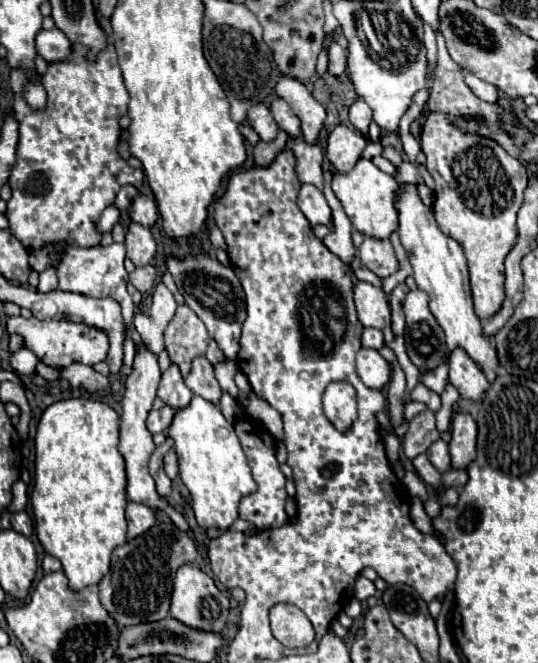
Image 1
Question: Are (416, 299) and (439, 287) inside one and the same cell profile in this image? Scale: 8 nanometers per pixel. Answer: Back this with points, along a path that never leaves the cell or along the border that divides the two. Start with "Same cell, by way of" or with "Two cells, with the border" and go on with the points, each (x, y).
Two cells, with the border (418, 287), (429, 294), (429, 308), (437, 319), (439, 326), (445, 332), (447, 345), (445, 363), (441, 364), (434, 372), (422, 374)

